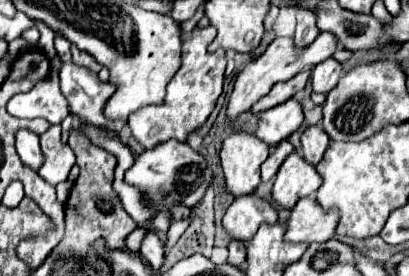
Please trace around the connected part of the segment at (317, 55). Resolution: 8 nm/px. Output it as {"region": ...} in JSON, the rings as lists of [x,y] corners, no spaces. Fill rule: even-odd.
{"region":[[[324,32],[318,36],[318,40],[314,40],[314,44],[310,48],[306,48],[306,52],[302,52],[302,56],[294,56],[294,48],[290,48],[290,38],[276,38],[260,58],[248,62],[244,66],[244,70],[238,74],[238,78],[234,82],[234,90],[228,100],[228,116],[236,118],[238,114],[246,112],[254,102],[258,102],[262,96],[266,96],[274,84],[290,80],[298,72],[308,70],[308,68],[316,66],[318,62],[330,58],[336,48],[338,48],[338,44],[334,44],[334,36],[326,36],[326,32]]]}

